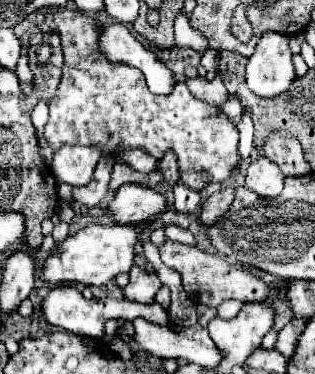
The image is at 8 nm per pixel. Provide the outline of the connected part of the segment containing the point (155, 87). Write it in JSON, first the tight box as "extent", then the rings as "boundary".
{"extent":[100,25,174,95],"boundary":[[[104,25],[100,39],[100,53],[110,63],[124,63],[140,69],[146,77],[148,89],[156,95],[168,95],[174,87],[172,71],[158,59],[156,53],[148,51],[124,25]]]}

